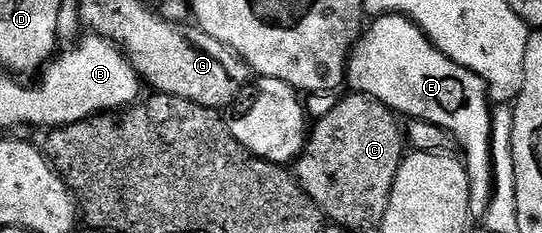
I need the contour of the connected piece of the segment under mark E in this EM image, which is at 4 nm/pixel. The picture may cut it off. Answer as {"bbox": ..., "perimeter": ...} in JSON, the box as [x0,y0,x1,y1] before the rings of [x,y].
{"bbox":[346,16,494,217],"perimeter":[[[379,16],[373,23],[350,53],[346,69],[349,91],[376,98],[403,117],[432,122],[449,132],[455,145],[462,147],[470,183],[471,217],[485,217],[494,194],[490,89],[475,72],[448,59],[409,16]]]}

